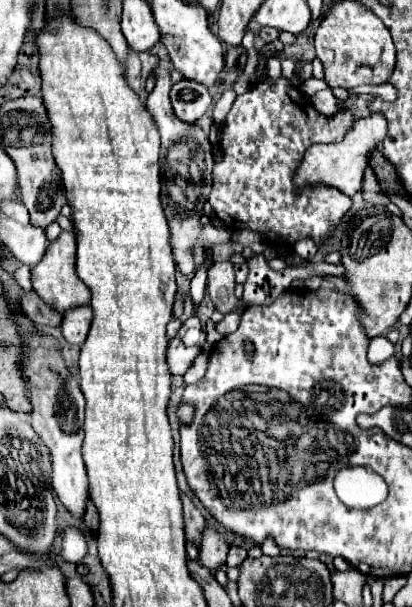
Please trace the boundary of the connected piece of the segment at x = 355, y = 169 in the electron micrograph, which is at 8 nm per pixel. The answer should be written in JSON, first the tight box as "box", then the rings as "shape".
{"box":[297,112,387,196],"shape":[[[375,112],[367,118],[355,120],[351,132],[345,136],[343,142],[339,142],[339,144],[313,144],[307,150],[303,162],[297,170],[297,186],[301,188],[305,184],[325,182],[325,184],[339,188],[347,196],[355,196],[363,186],[363,174],[365,174],[365,168],[369,166],[369,156],[377,148],[377,144],[381,144],[385,140],[385,136],[387,136],[387,120],[383,114]]]}

